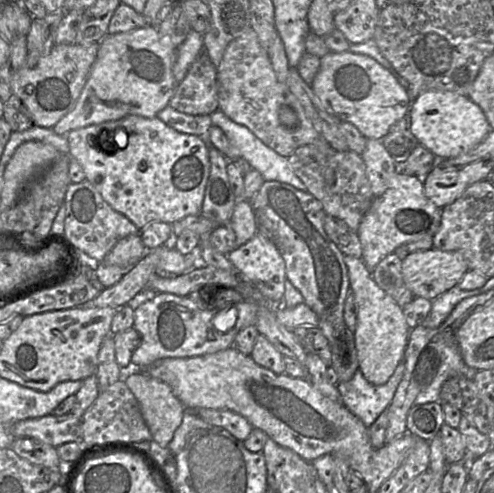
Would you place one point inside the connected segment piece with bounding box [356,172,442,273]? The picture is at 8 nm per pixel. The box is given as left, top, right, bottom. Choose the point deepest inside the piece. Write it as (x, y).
(402, 214)

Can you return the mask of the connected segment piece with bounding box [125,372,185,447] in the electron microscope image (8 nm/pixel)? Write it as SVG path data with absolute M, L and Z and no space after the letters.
M145 372L127 376L125 383L139 403L152 440L167 447L182 422L185 407L168 384Z

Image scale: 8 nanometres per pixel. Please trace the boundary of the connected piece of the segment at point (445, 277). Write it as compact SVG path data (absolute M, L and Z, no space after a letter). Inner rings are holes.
M428 249L409 253L402 260L402 276L414 297L435 299L457 285L468 271L459 251Z

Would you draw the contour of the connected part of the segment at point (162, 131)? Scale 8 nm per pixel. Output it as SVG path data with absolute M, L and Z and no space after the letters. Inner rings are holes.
M128 115L120 120L107 121L70 131L65 135L69 143L69 155L81 165L85 178L99 191L102 198L117 212L126 216L139 230L152 222L173 224L187 216L199 215L202 208L206 183L209 177L209 143L202 138L184 134L166 125L157 116L144 118ZM125 130L128 143L124 148L116 144L102 147L102 132Z

